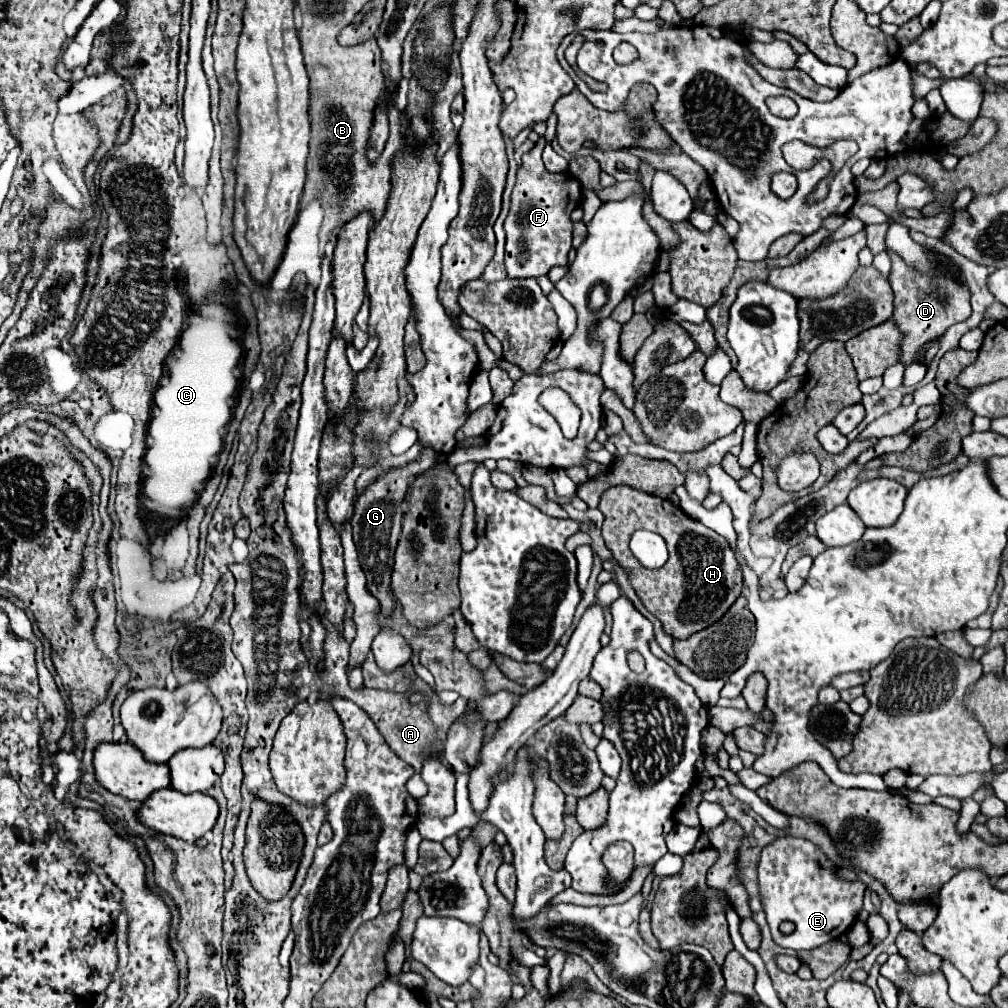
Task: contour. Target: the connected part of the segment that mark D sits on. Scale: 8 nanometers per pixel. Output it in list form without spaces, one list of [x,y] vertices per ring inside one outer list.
[[[886,250],[892,258],[892,270],[890,270],[890,286],[894,290],[894,324],[904,334],[904,340],[900,342],[900,362],[912,364],[920,362],[926,364],[926,354],[922,348],[942,336],[952,324],[964,322],[970,316],[970,290],[964,280],[950,280],[950,276],[926,276],[924,272],[918,272],[902,258],[890,250]]]

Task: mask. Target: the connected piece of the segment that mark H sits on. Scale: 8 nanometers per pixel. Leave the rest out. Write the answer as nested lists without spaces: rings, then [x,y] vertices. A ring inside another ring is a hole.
[[[612,486],[602,498],[598,510],[604,514],[602,536],[612,552],[614,560],[626,570],[632,588],[636,590],[644,608],[662,622],[662,628],[672,638],[688,638],[690,634],[708,628],[734,604],[742,592],[742,568],[734,556],[732,546],[726,538],[714,530],[692,520],[682,508],[670,500],[646,494],[630,486]],[[646,528],[660,534],[666,544],[670,558],[660,570],[648,570],[642,564],[636,564],[628,540],[632,532]],[[680,600],[700,600],[696,608],[680,608]]]

